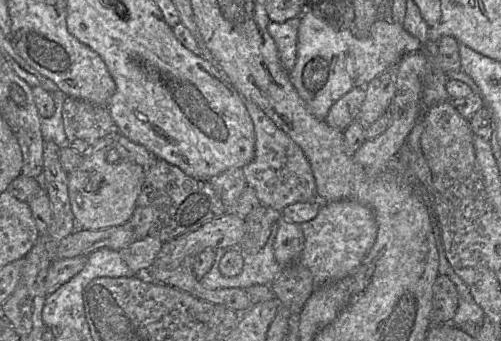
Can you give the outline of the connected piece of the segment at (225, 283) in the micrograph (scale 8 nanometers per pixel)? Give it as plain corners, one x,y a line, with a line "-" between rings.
278,224
271,229
265,246
255,254
244,256
241,273
235,277
224,277
219,270
219,262
214,262
211,270
200,279
201,284
210,290
222,288
247,289
253,285
271,285
282,270
274,256
274,242

